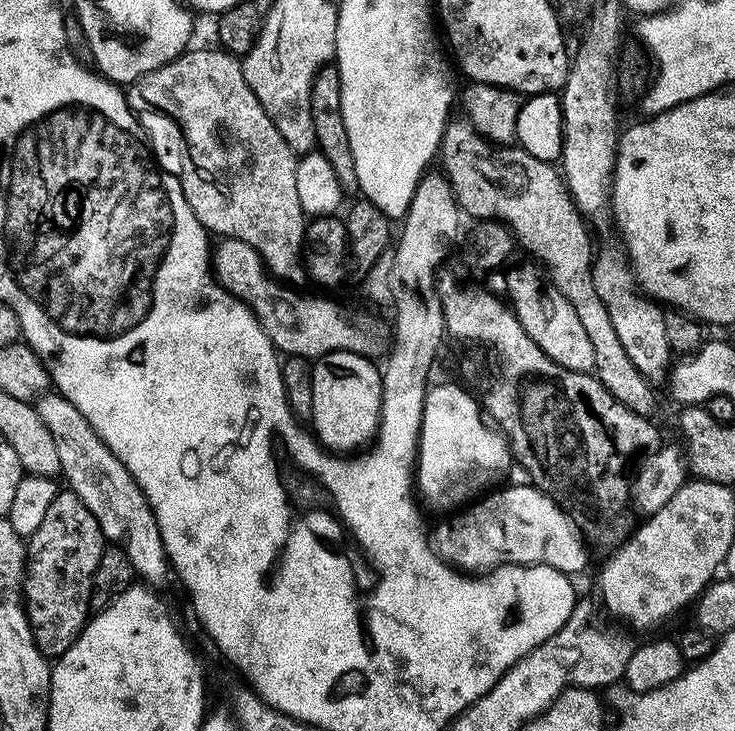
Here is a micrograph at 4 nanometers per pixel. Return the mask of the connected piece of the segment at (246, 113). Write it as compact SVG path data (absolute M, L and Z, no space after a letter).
M216 46L194 48L181 52L169 64L150 70L150 74L142 74L142 78L127 85L128 104L148 133L159 167L179 178L186 202L190 202L198 222L202 222L209 233L216 235L217 232L217 237L254 246L260 259L277 277L296 282L292 280L306 272L302 263L306 213L298 198L297 153L292 151L286 138L278 134L254 90L246 86L241 61L231 52Z

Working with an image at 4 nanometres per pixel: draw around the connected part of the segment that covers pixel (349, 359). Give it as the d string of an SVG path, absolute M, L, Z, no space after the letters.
M342 351L327 353L311 365L313 414L310 424L317 441L333 454L348 454L359 449L356 447L367 436L369 439L380 423L384 395L380 384L382 372L372 364L367 356Z

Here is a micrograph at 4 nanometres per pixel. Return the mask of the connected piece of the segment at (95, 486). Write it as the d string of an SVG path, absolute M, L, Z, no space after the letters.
M45 394L35 401L34 407L50 432L50 438L54 438L54 446L58 446L61 467L69 468L67 487L78 494L78 498L82 498L82 506L86 506L86 510L98 518L105 541L123 550L126 558L130 558L133 573L141 581L152 586L162 583L170 576L168 555L156 516L143 490L122 466L120 459L100 441L98 434L88 425L88 420L82 418L80 411L65 396Z

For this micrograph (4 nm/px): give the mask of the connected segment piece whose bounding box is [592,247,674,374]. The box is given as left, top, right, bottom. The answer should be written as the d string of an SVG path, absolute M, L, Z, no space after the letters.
M604 248L601 252L599 249L595 253L592 277L594 286L598 286L598 298L602 298L610 314L610 322L614 322L614 330L618 334L618 342L622 342L622 350L626 350L626 358L630 358L636 369L645 374L667 373L674 353L666 342L665 309L642 291L627 255L617 248Z

